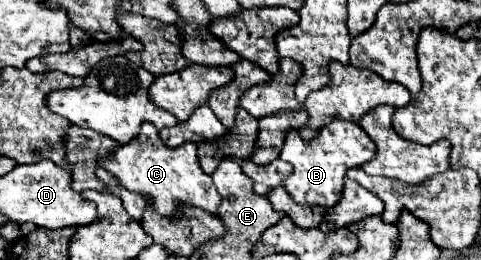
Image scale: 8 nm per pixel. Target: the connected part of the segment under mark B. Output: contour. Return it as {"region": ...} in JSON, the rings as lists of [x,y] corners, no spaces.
{"region":[[[333,120],[319,132],[317,140],[311,142],[305,142],[299,136],[299,132],[289,132],[279,158],[291,162],[295,172],[291,174],[289,180],[285,180],[283,186],[293,196],[293,200],[297,200],[297,204],[333,208],[341,200],[347,170],[359,168],[361,164],[369,162],[375,154],[377,154],[375,142],[365,134],[361,126],[349,120]]]}

